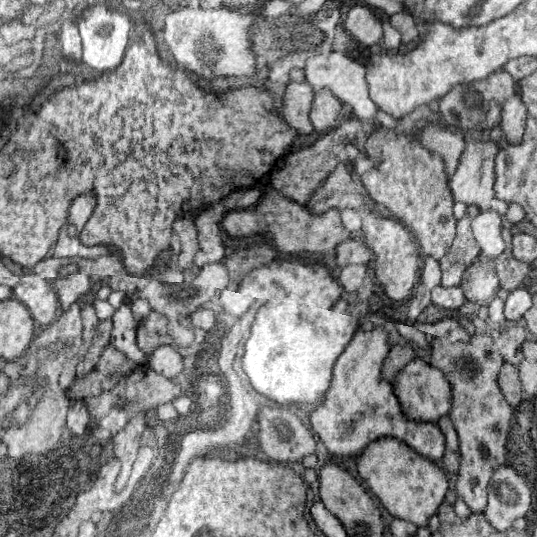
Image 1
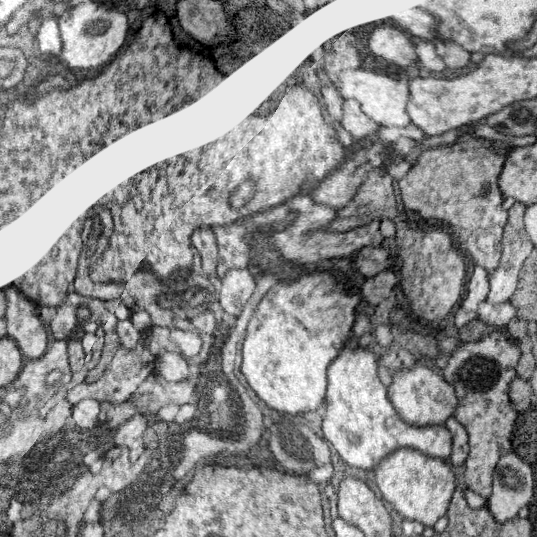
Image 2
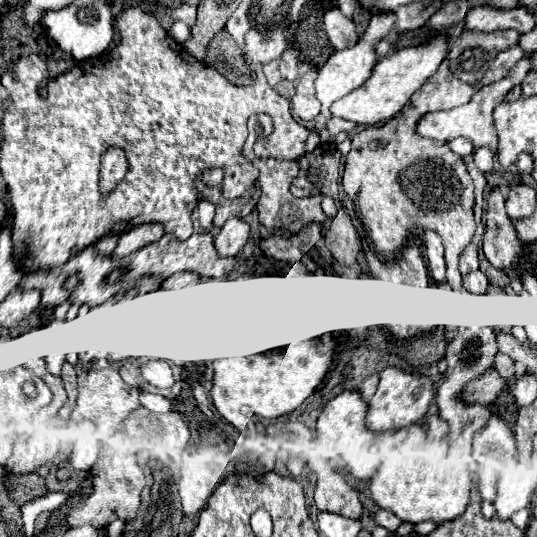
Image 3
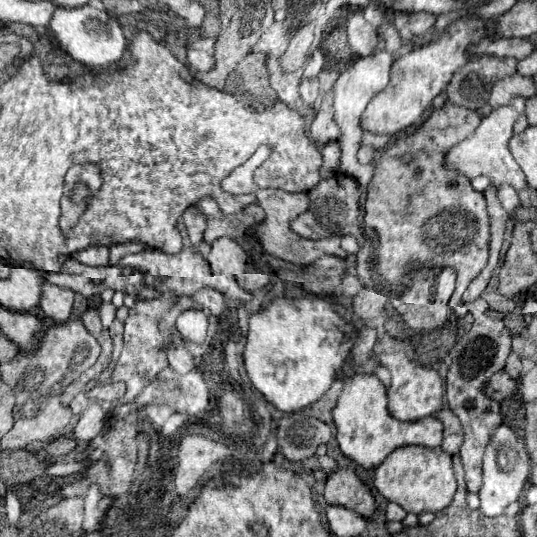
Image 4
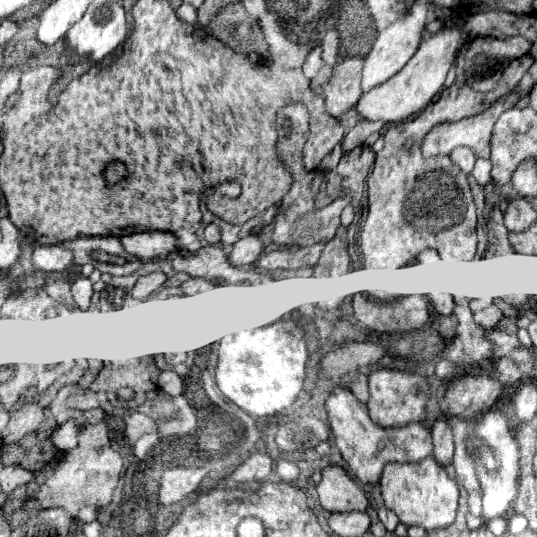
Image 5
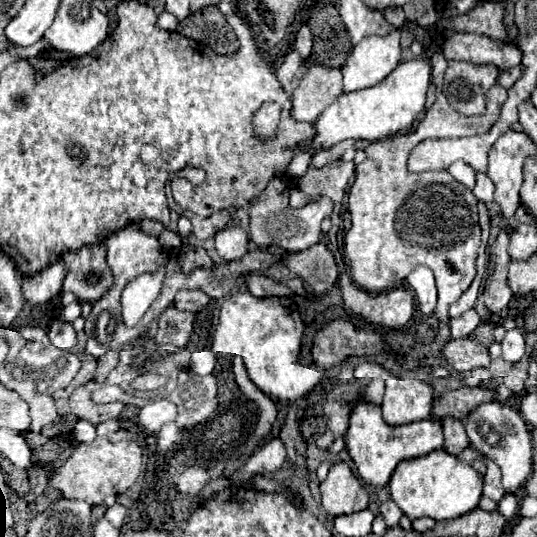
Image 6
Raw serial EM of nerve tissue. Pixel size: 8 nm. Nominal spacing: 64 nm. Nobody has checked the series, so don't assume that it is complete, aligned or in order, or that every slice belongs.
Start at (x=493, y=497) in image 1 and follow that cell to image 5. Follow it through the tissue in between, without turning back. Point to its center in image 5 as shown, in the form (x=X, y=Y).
(x=492, y=446)

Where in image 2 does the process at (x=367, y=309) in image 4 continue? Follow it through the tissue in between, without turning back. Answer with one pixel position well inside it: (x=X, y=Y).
(x=376, y=289)

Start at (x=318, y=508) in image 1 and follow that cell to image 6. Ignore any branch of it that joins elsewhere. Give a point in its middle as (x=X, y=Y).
(x=357, y=525)

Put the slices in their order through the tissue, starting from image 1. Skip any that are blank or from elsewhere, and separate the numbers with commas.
1, 2, 4, 3, 5, 6

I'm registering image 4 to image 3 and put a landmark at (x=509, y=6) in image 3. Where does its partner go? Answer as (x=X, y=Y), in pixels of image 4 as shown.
(x=503, y=32)

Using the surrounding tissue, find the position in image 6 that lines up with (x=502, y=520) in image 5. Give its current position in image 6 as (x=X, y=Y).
(x=518, y=503)

